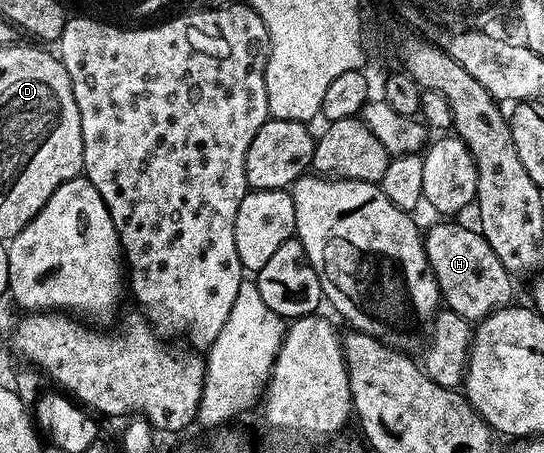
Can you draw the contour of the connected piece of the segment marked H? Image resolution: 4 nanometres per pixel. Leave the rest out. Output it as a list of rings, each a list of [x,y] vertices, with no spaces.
[[[456,222],[440,223],[444,224],[434,225],[429,232],[427,229],[423,233],[423,238],[426,258],[430,262],[434,278],[440,287],[441,301],[451,312],[462,314],[462,318],[466,318],[470,322],[482,321],[491,312],[509,307],[513,303],[512,283],[514,283],[514,277],[506,270],[506,266],[502,266],[502,262],[498,262],[498,254],[494,254],[494,250],[490,250],[490,242],[486,242],[486,238],[475,227],[467,228],[464,224],[452,224]]]

